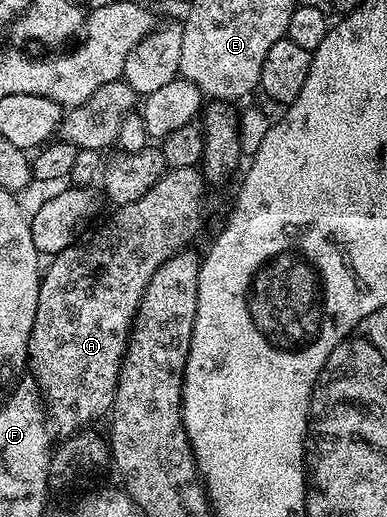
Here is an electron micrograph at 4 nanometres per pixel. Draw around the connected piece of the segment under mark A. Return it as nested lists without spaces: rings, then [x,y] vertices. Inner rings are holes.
[[[198,167],[172,168],[163,173],[149,194],[141,194],[137,202],[122,205],[116,211],[119,213],[100,232],[92,231],[82,242],[76,242],[64,252],[56,252],[50,257],[51,265],[48,268],[46,265],[39,281],[37,314],[29,334],[27,355],[50,423],[58,435],[60,432],[60,437],[70,438],[77,430],[94,425],[91,424],[94,420],[102,416],[104,419],[110,413],[119,381],[119,368],[127,353],[131,325],[135,322],[141,298],[155,271],[170,256],[194,245],[191,243],[203,224],[203,188],[205,177]]]

